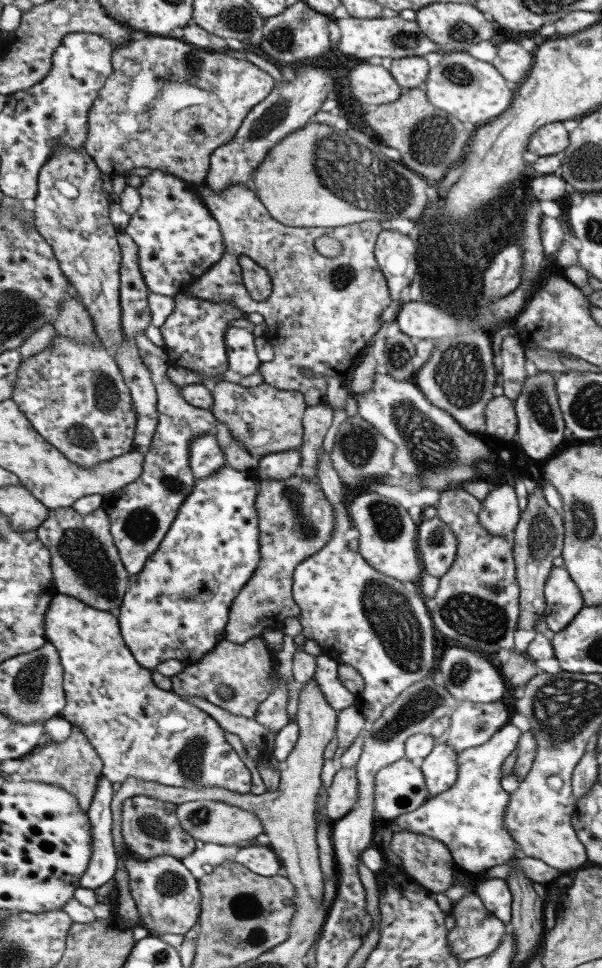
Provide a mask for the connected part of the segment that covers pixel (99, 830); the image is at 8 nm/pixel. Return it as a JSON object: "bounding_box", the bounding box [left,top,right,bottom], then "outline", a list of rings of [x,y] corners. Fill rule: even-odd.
{"bounding_box":[78,775,117,890],"outline":[[[100,775],[93,800],[87,807],[86,815],[90,824],[90,857],[87,868],[78,880],[81,888],[95,890],[105,884],[115,874],[117,857],[111,837],[111,813],[109,802],[112,799],[111,782]]]}

